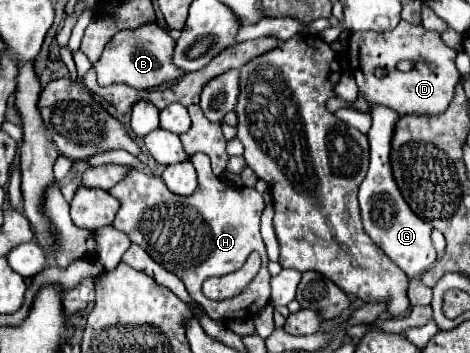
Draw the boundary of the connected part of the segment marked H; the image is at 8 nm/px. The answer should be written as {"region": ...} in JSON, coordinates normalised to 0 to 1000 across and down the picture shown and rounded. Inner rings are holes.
{"region":[[[419,433],[402,456],[419,484],[423,524],[419,541],[398,558],[364,547],[343,501],[304,484],[279,484],[257,518],[249,518],[232,541],[257,575],[240,643],[262,654],[279,688],[304,700],[330,745],[377,779],[398,813],[406,847],[415,847],[449,904],[534,904],[572,858],[577,841],[577,779],[568,768],[572,734],[551,660],[551,620],[564,586],[560,558],[538,530],[487,530],[470,501],[453,496],[436,433]],[[538,711],[555,722],[555,762],[513,836],[479,853],[449,853],[428,830],[436,790],[504,768]]]}

